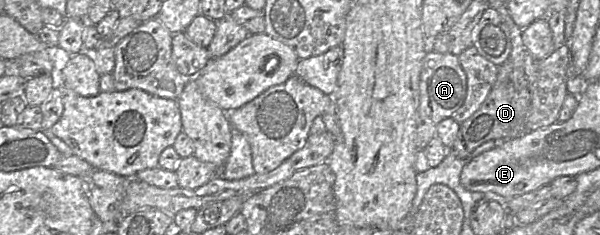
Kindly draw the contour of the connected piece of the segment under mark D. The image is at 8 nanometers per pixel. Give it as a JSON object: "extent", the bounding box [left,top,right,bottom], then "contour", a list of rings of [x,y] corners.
{"extent":[451,44,571,158],"contour":[[[563,44],[556,49],[550,56],[539,62],[539,76],[534,83],[530,83],[524,67],[516,66],[511,61],[506,60],[498,66],[498,74],[495,84],[489,95],[482,103],[480,108],[466,121],[460,123],[460,128],[456,140],[451,149],[459,158],[466,158],[474,149],[483,143],[494,140],[497,142],[522,137],[537,129],[547,127],[557,122],[558,114],[563,101],[568,94],[566,84],[570,75],[571,51],[568,44]]]}

